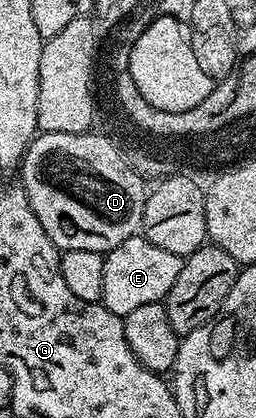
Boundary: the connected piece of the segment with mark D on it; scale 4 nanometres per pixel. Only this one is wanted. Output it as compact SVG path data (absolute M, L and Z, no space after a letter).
M43 132L32 138L27 153L23 155L23 191L37 220L41 220L41 228L45 228L49 240L60 251L84 250L106 255L108 250L117 248L117 244L136 237L143 224L144 179L133 170L119 146L120 151L105 135L95 133Z

